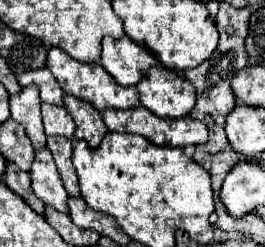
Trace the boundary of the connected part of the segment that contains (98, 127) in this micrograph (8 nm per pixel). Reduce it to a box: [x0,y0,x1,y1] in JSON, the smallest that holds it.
[65,95,107,147]

